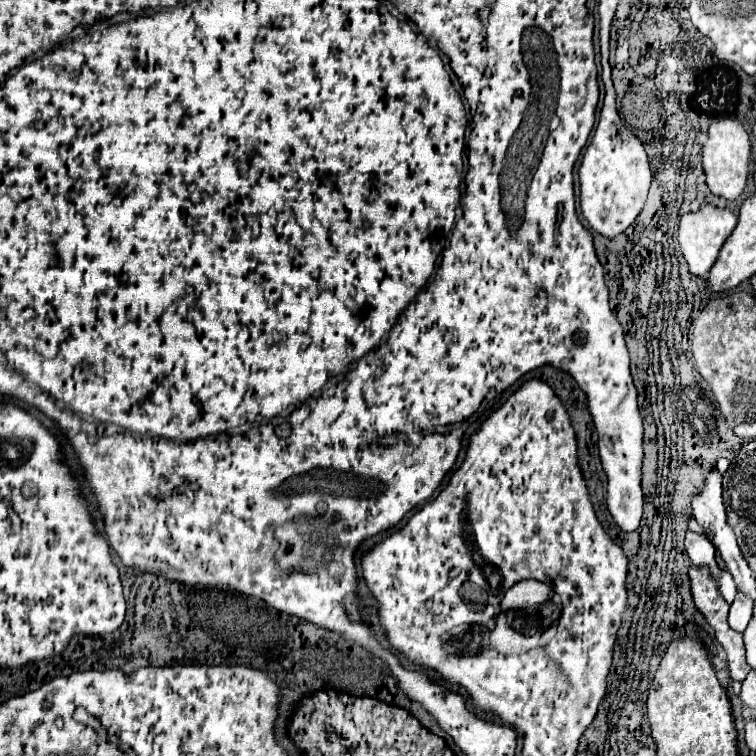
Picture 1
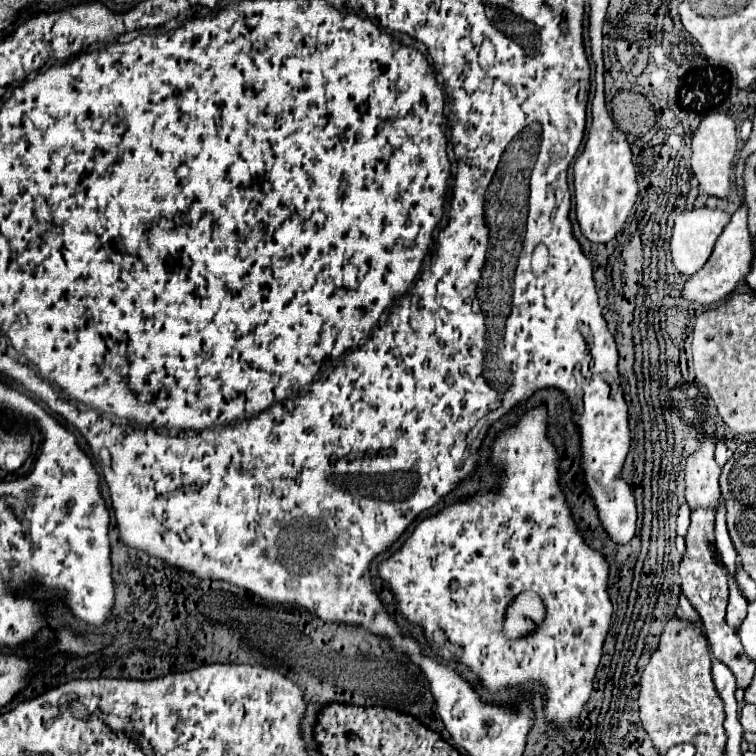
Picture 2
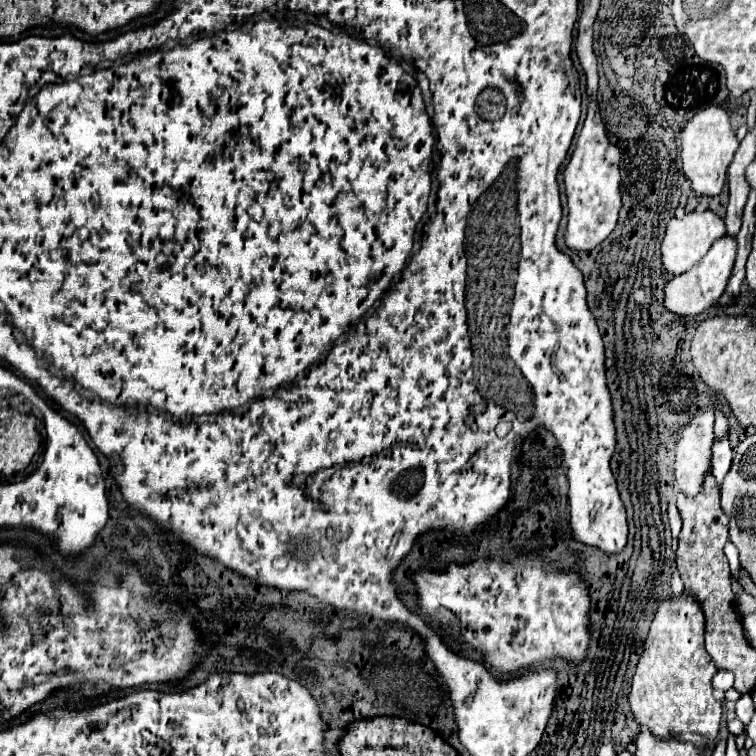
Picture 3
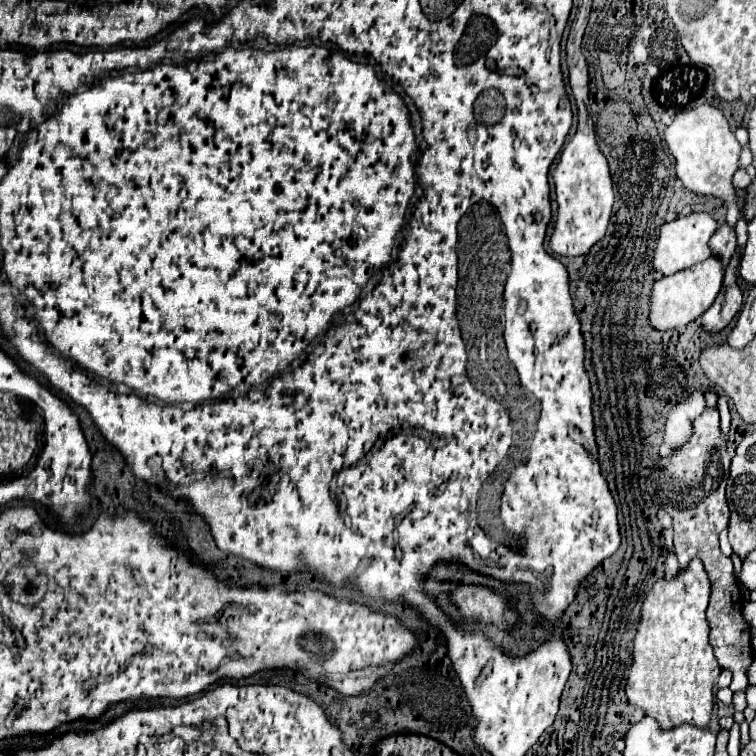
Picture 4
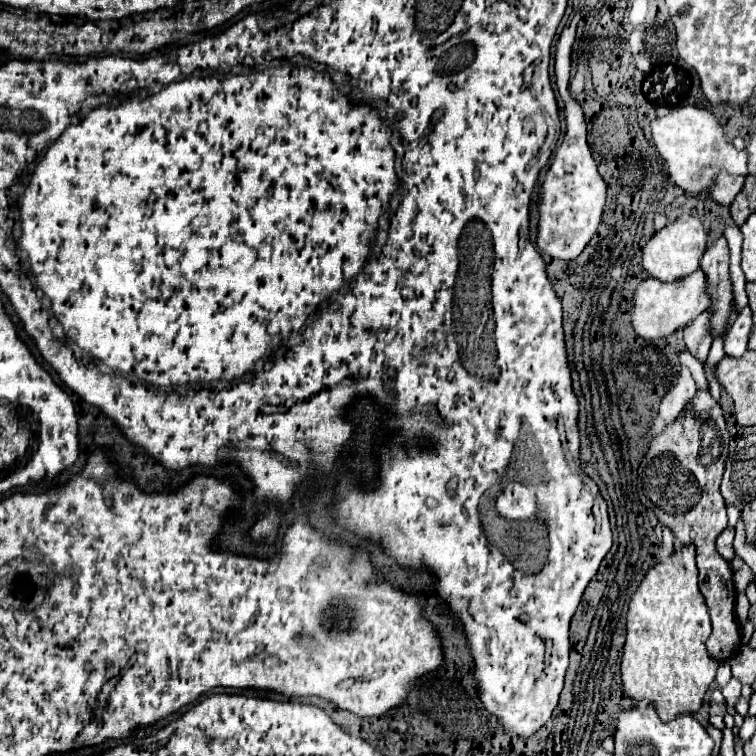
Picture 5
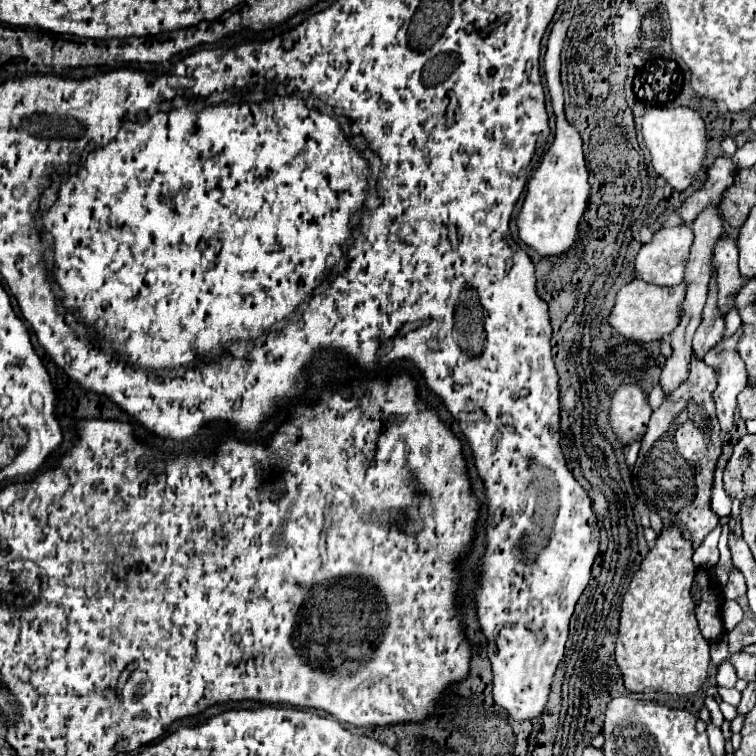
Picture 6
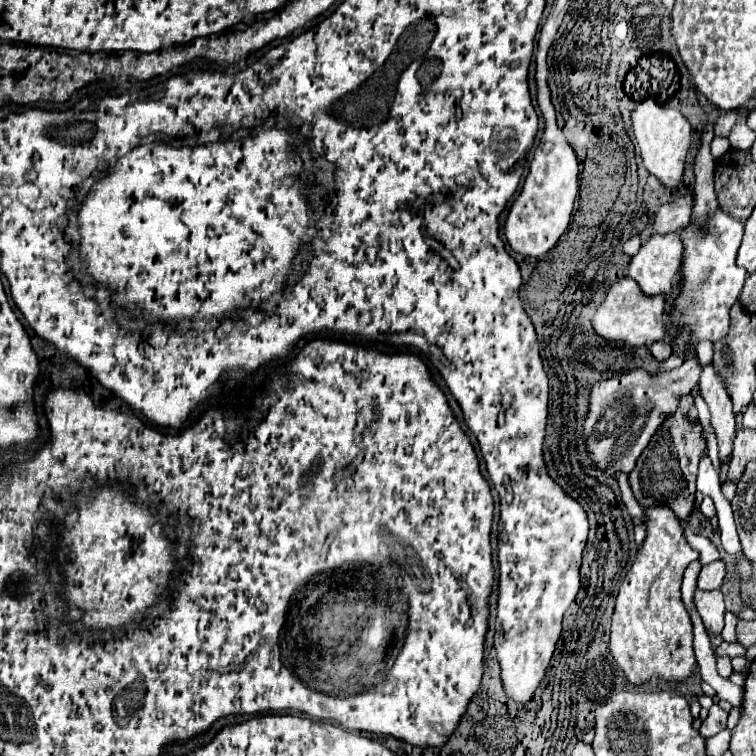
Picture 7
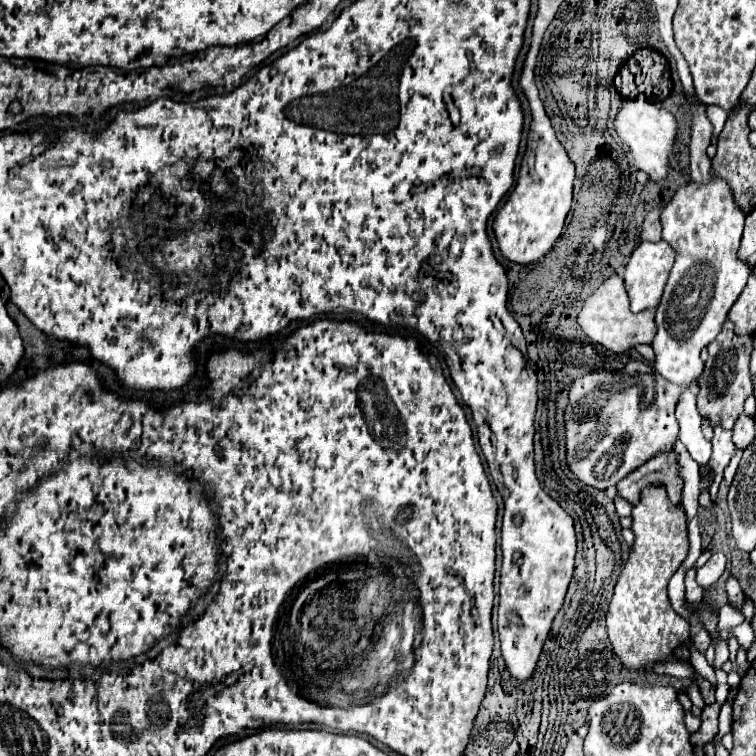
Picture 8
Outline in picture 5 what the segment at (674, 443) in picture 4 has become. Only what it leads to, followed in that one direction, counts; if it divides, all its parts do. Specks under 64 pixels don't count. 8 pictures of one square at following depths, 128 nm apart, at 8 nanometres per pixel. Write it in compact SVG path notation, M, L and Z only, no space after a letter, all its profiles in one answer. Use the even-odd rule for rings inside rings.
M682 368L682 372L676 378L676 384L668 390L668 394L660 404L660 420L664 424L674 424L682 416L686 406L692 402L692 398L696 396L696 390L698 388L690 376L690 370Z

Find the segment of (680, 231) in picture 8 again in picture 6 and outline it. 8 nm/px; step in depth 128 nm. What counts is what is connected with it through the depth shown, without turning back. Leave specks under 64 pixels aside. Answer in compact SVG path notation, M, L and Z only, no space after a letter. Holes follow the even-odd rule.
M722 236L714 248L714 258L712 266L718 268L718 304L722 314L728 312L732 306L730 296L740 290L742 286L742 276L738 272L738 250L736 242L728 236Z

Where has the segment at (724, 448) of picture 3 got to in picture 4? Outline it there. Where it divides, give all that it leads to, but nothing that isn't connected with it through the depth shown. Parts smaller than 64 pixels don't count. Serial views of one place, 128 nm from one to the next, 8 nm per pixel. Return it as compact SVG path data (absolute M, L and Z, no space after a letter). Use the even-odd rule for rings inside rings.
M720 394L718 398L718 412L720 412L720 428L722 428L722 436L726 438L728 432L730 432L730 410L728 410L728 398L724 394Z

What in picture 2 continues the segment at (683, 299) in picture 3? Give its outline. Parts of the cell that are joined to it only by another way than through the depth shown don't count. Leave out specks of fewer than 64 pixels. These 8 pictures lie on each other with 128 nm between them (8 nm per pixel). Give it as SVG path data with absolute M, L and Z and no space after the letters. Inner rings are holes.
M742 204L732 214L730 224L720 234L710 260L704 264L704 268L700 272L696 272L696 276L692 276L684 284L684 292L682 292L684 298L694 300L694 302L698 302L702 306L710 306L714 302L724 300L728 294L734 292L738 282L744 280L750 274L752 260L754 260L754 236L748 232L748 206Z

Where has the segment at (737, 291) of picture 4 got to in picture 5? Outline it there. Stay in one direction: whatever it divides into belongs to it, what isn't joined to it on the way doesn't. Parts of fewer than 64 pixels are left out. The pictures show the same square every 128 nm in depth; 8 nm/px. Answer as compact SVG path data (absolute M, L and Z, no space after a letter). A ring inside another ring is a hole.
M704 312L700 314L690 326L684 328L684 342L686 342L686 350L690 354L694 354L700 362L706 360L710 344L712 344L712 330L710 330L710 320L712 320L712 312Z

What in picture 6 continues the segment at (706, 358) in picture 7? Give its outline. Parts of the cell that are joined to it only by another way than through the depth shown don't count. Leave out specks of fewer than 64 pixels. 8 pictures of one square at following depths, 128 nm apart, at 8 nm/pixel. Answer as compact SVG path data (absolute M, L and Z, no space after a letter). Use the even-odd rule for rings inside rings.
M733 307L729 311L729 314L726 315L725 324L726 332L724 338L728 338L728 336L732 336L732 334L734 334L741 325L741 318L736 307Z

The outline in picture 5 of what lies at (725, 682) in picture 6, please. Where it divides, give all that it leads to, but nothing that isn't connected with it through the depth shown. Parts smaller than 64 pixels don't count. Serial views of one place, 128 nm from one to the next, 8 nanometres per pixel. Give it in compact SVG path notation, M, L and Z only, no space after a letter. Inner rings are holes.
M732 678L732 680L722 688L722 694L724 694L726 704L728 704L728 708L730 708L730 714L734 714L734 706L736 706L736 702L738 702L738 698L740 698L740 688L742 688L742 684L740 684L736 678Z

